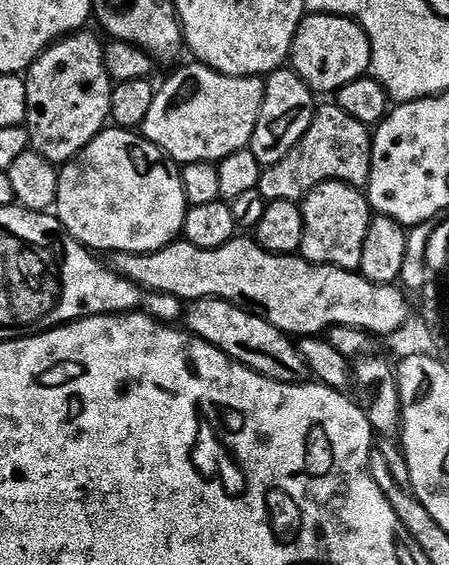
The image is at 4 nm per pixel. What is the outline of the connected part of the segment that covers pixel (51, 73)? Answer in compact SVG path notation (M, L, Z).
M88 30L72 32L70 36L55 41L46 48L25 73L27 81L27 123L31 136L30 151L41 154L56 166L68 164L93 138L108 127L111 118L111 89L113 81L107 73L105 44Z

